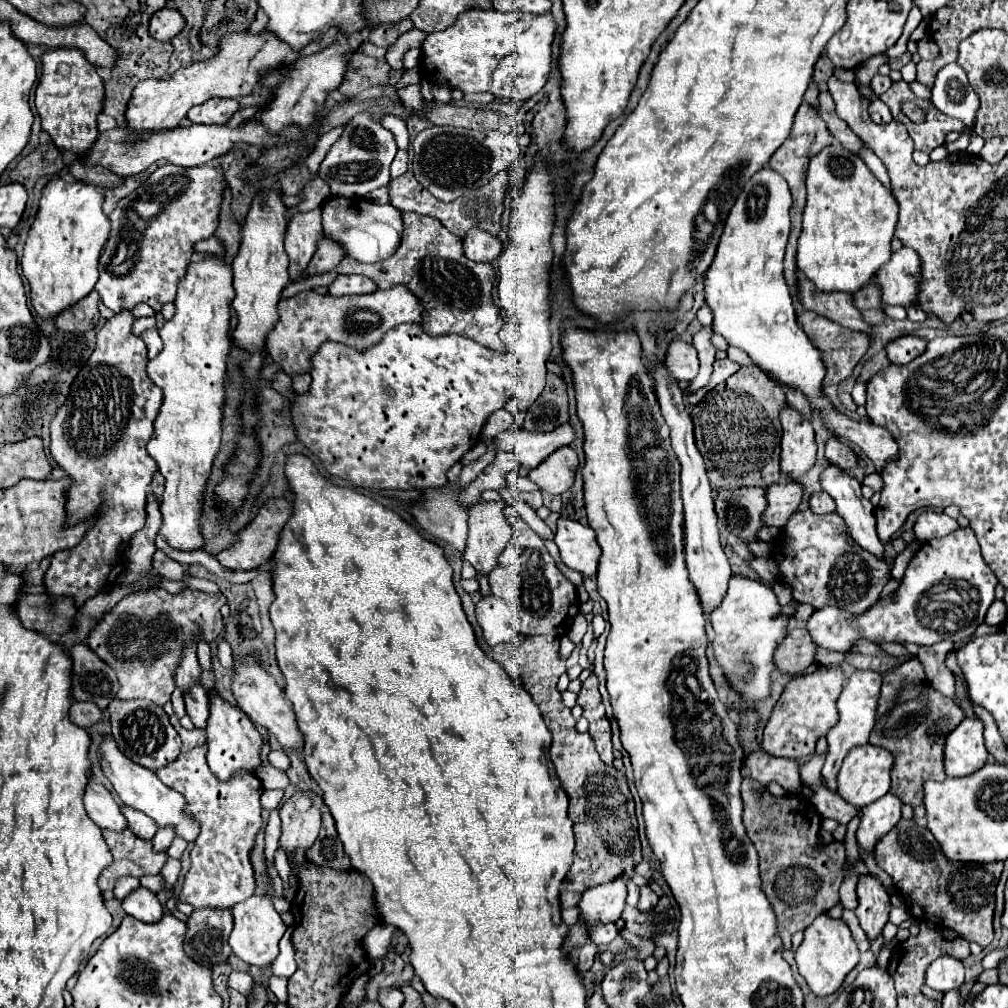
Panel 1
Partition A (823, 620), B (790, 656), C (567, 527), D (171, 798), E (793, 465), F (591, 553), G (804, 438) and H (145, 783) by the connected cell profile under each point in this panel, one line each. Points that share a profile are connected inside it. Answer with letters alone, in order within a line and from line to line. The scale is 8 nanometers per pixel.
A
B
C F
D H
E G

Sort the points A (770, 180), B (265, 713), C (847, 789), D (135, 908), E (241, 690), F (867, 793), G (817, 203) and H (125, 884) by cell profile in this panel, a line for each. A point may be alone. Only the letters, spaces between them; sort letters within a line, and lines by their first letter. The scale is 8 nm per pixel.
A
B E
C F
D
G
H

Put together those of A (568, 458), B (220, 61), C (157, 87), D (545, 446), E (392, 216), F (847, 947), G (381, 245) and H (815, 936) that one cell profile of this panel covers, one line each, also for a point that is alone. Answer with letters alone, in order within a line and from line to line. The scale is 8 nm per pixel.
A
B C
D
E G
F H

